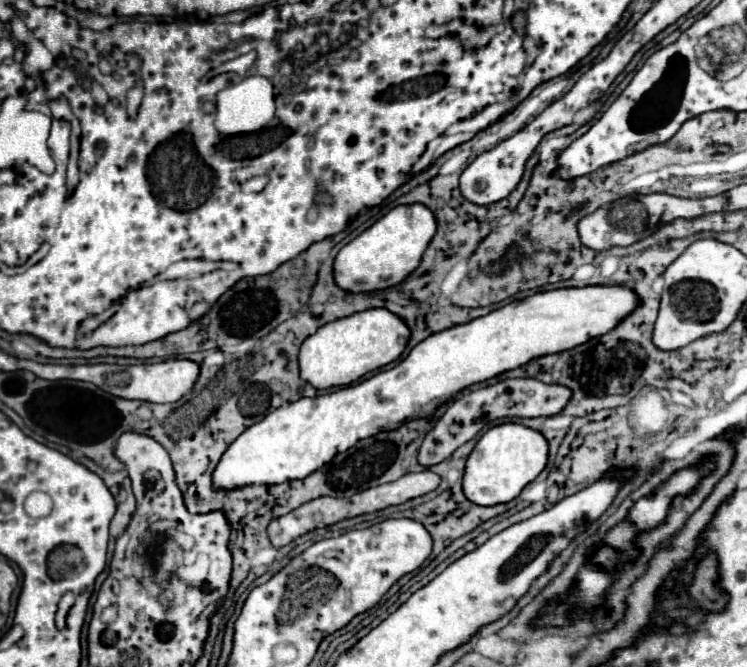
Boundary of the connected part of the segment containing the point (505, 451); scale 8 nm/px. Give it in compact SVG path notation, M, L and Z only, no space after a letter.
M504 423L488 429L466 461L464 471L464 495L482 507L492 507L498 503L508 503L520 495L520 491L534 481L540 471L546 467L548 461L548 441L542 433L518 425L518 423Z

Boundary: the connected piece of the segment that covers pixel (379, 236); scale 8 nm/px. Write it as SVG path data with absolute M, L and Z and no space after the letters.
M420 203L398 205L378 219L370 229L360 233L344 245L334 259L334 281L340 289L350 293L370 293L388 289L404 281L420 263L432 235L436 233L436 219L428 207Z

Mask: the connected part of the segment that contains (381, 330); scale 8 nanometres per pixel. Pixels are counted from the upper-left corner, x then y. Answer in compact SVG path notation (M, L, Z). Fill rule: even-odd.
M368 309L326 323L314 335L310 335L300 347L298 355L300 377L316 389L350 385L362 375L396 361L402 355L408 337L410 331L406 323L398 315L392 315L388 309Z

